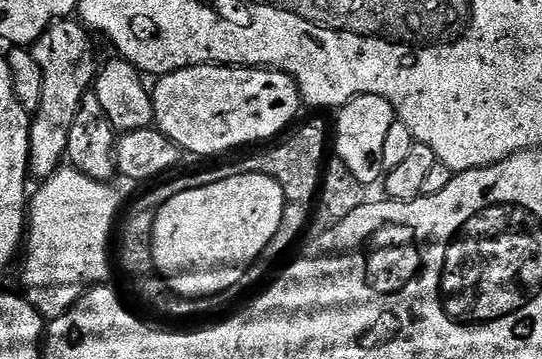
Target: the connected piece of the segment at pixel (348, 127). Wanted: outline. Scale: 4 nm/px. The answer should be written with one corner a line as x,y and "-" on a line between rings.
354,96
348,104
338,109
339,116
333,120
333,152
338,160
349,166
353,178
364,186
378,185
385,175
381,162
385,138
389,126
397,119
393,106
380,96

